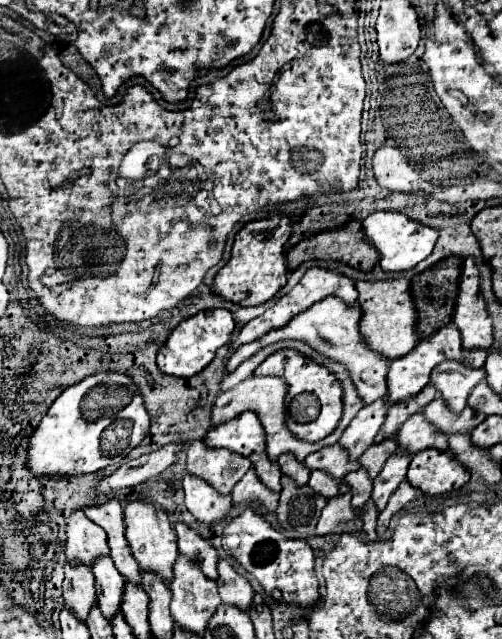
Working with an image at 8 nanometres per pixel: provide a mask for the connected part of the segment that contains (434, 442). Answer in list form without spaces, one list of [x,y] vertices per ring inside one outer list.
[[[421,412],[413,414],[397,432],[397,450],[413,456],[421,450],[435,448],[439,452],[445,452],[445,440],[447,436],[441,436],[437,428],[433,428]]]

